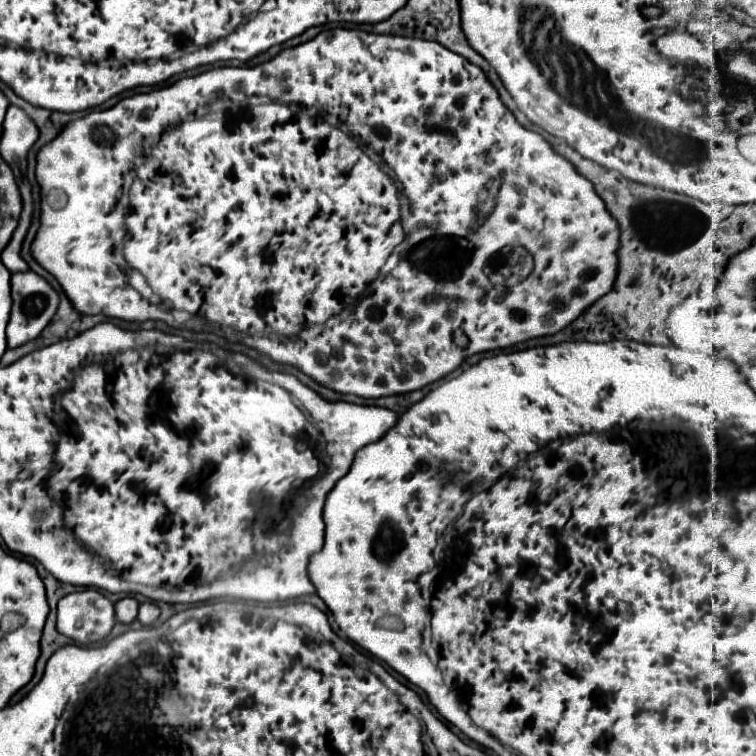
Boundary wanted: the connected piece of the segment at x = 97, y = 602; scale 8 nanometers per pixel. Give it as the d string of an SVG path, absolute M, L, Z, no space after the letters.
M95 589L65 595L57 603L57 631L79 645L103 641L113 625L113 603Z

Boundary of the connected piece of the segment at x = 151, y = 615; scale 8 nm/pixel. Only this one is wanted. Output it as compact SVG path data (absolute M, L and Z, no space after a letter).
M145 601L145 603L139 607L137 619L139 619L143 625L151 625L157 617L159 617L159 609L157 609L157 605L153 605L151 601Z

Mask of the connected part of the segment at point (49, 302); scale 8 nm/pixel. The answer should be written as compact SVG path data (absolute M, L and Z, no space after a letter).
M23 271L23 273L13 273L11 295L13 295L13 311L11 311L11 319L7 325L7 347L19 347L19 343L37 339L39 333L49 325L49 321L59 309L61 293L53 289L47 283L47 279L43 279L35 271Z

